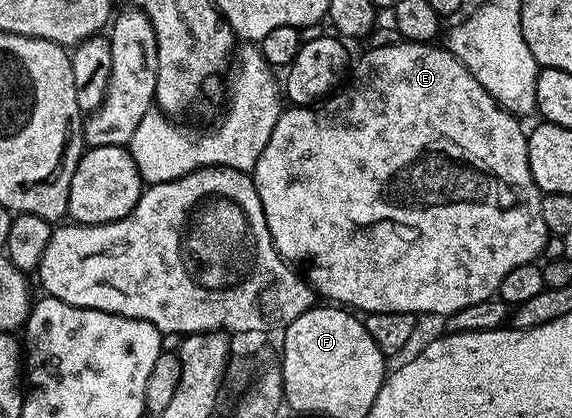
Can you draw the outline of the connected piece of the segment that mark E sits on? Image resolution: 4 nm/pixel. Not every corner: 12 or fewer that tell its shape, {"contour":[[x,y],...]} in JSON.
{"contour":[[446,46],[364,50],[253,178],[324,300],[446,317],[549,236]]}

